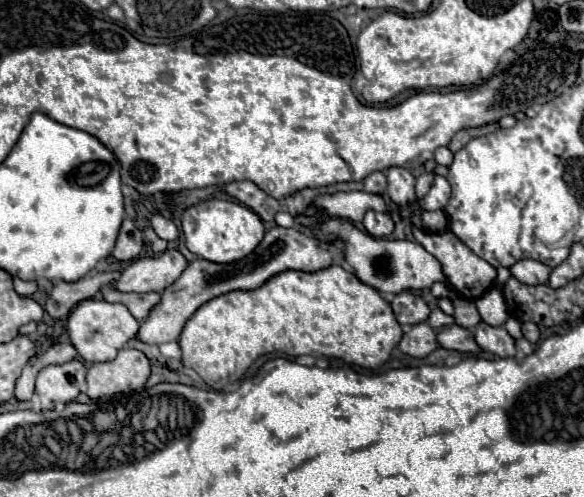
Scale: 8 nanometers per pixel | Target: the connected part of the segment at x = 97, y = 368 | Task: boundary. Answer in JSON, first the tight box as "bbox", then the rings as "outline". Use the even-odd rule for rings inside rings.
{"bbox":[87,349,151,399],"outline":[[[121,349],[113,361],[93,363],[87,371],[87,395],[99,399],[115,393],[131,393],[145,387],[151,367],[145,353]]]}

